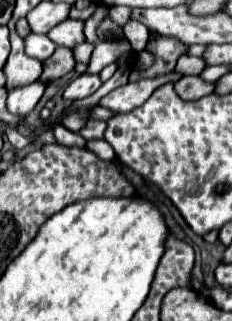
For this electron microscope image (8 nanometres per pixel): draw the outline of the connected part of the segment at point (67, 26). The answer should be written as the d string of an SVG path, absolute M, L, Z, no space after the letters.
M63 20L59 22L53 30L49 30L47 34L57 46L61 48L69 48L73 50L75 46L83 44L85 42L85 36L83 36L83 20Z

